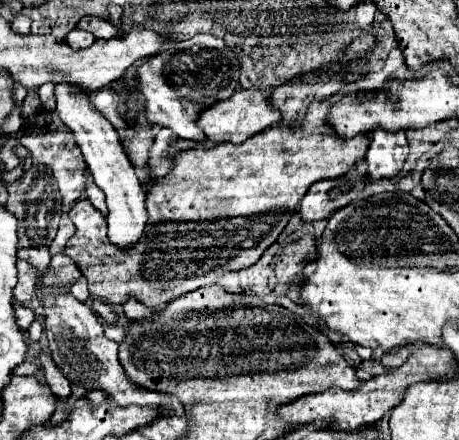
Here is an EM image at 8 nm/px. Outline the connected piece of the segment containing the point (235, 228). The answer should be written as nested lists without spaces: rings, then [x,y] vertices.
[[[325,99],[325,101],[313,101],[303,117],[303,121],[291,121],[289,125],[285,125],[285,121],[279,121],[277,125],[273,125],[271,129],[267,131],[261,131],[257,135],[253,135],[251,139],[247,139],[245,143],[241,145],[233,145],[233,143],[221,143],[221,145],[215,145],[211,149],[191,149],[191,151],[183,151],[179,153],[175,159],[173,159],[173,171],[169,175],[165,175],[163,179],[159,181],[153,181],[153,185],[149,187],[147,191],[147,213],[149,213],[149,221],[147,221],[147,227],[145,227],[145,235],[139,243],[135,243],[131,249],[119,249],[117,245],[109,243],[107,239],[107,221],[105,217],[89,203],[88,200],[79,200],[72,209],[69,211],[69,217],[75,225],[75,235],[69,239],[69,245],[65,247],[65,253],[79,265],[79,269],[83,271],[85,279],[89,281],[89,291],[93,295],[99,295],[101,299],[105,299],[107,303],[113,303],[113,305],[123,305],[125,301],[129,301],[129,297],[141,301],[143,305],[147,307],[157,307],[157,305],[163,305],[163,303],[169,303],[185,293],[191,293],[195,289],[201,289],[201,287],[209,287],[209,285],[215,285],[217,279],[229,271],[237,271],[237,269],[245,269],[249,265],[253,265],[253,261],[257,261],[257,257],[261,257],[261,253],[273,245],[273,241],[279,237],[281,229],[285,229],[285,225],[289,223],[289,217],[297,211],[297,203],[303,199],[303,195],[307,193],[307,189],[315,183],[315,181],[321,181],[321,179],[337,179],[341,175],[345,175],[357,161],[365,159],[365,149],[369,149],[369,135],[365,137],[353,137],[353,139],[343,139],[343,137],[337,137],[337,133],[333,133],[333,129],[329,129],[329,121],[325,121],[327,113],[329,113],[329,105],[331,99]]]

